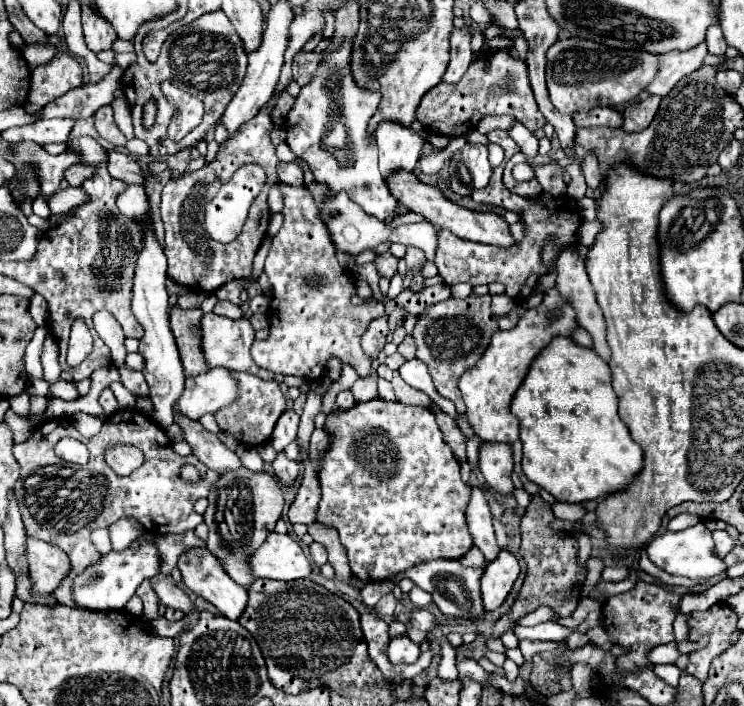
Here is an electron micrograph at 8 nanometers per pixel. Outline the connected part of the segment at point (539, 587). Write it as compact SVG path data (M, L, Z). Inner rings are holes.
M534 495L522 517L522 525L520 525L520 529L522 529L520 553L528 565L528 573L526 573L526 579L522 585L522 593L514 601L512 609L500 621L496 621L494 631L492 631L494 639L500 639L506 631L510 631L516 625L518 619L536 611L536 607L540 607L540 605L548 605L558 615L568 617L580 601L584 569L578 565L578 543L572 537L560 539L556 535L556 531L550 529L552 521L554 521L554 515L550 511L550 503L546 503L540 495Z

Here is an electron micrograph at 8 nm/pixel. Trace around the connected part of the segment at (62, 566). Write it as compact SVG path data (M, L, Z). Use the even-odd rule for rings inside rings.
M28 539L28 563L34 593L38 595L48 595L58 589L70 573L68 555L62 549L38 539Z

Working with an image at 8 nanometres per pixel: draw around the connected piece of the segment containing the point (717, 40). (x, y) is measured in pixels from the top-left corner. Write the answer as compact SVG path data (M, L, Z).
M714 25L714 27L708 29L706 45L708 45L708 53L710 53L710 55L724 55L724 51L726 51L726 41L724 41L724 35L722 35L720 25Z

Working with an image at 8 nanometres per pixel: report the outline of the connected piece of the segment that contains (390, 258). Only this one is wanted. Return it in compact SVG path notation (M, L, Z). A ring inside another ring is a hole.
M390 251L378 255L374 259L374 265L376 265L380 277L386 277L386 279L392 279L396 275L396 271L398 271L398 259Z

